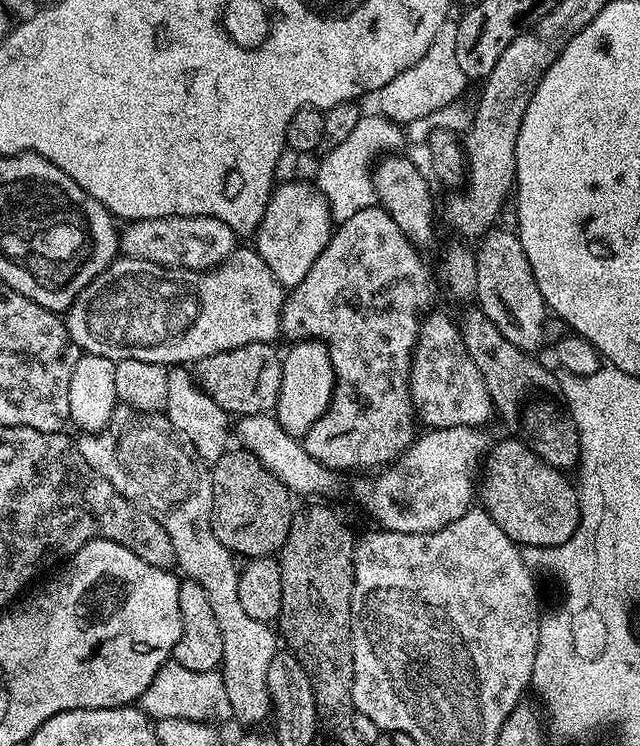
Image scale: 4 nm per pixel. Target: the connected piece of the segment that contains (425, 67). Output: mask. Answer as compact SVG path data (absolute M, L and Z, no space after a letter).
M450 18L438 28L426 54L380 89L377 97L379 111L399 124L407 124L455 103L468 86L468 79L458 63L457 40L458 22Z

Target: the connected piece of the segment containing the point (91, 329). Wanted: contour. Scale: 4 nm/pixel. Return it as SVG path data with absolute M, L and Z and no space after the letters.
M237 246L222 263L203 272L195 272L189 268L167 268L149 260L139 260L133 256L121 255L112 261L111 266L106 271L98 274L98 278L94 278L88 283L87 288L80 293L79 298L68 309L66 323L70 338L80 348L81 353L100 355L102 358L112 361L137 360L138 362L154 362L165 366L192 366L195 365L196 361L206 358L210 354L222 354L226 350L234 350L238 346L246 346L254 342L272 344L275 341L275 336L279 337L281 335L280 315L282 314L285 295L285 287L276 280L274 274L270 272L270 268L266 266L266 262L252 246L248 246L248 248Z

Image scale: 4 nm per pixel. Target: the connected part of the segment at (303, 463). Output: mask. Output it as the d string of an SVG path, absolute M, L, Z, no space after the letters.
M263 412L253 416L245 416L235 425L234 432L240 435L243 451L252 452L293 494L301 492L304 496L312 496L315 492L328 492L336 484L337 473L324 464L319 464L310 454L306 454L303 443L292 437L279 425L275 415Z

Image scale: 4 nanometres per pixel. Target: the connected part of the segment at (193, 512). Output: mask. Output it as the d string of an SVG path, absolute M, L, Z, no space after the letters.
M128 404L117 406L103 429L81 435L76 445L82 458L118 494L140 505L170 534L179 571L206 590L218 630L222 630L222 662L218 671L226 686L226 698L230 698L233 717L244 724L260 724L267 716L269 719L272 699L268 696L266 670L277 654L278 636L267 623L250 618L238 602L237 561L218 542L212 529L214 486L209 465L164 412L143 412Z

